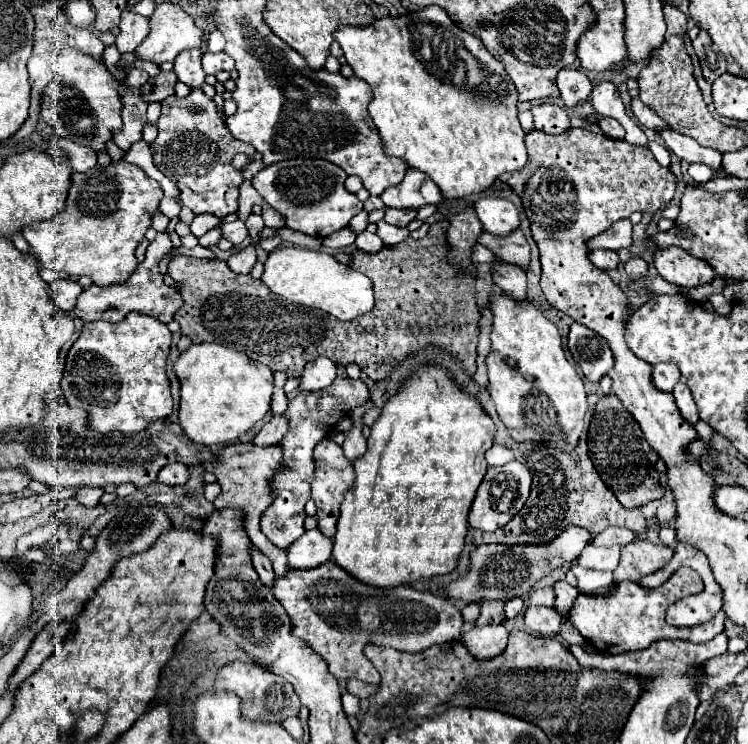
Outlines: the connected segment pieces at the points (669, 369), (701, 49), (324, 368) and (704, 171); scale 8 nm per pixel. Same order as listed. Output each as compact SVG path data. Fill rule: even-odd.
M655 364L653 366L653 384L663 390L663 392L671 392L675 388L675 384L679 382L681 378L681 372L675 364Z
M699 32L699 36L693 40L693 50L695 50L697 58L699 58L699 64L701 64L701 70L703 70L703 78L709 84L713 84L721 74L727 72L725 56L713 44L713 40L707 36L707 32Z
M319 356L313 362L305 364L303 376L301 376L301 390L303 392L315 392L315 390L325 390L327 386L333 384L337 378L337 366L333 360Z
M691 164L689 166L689 176L697 182L697 184L703 184L707 180L711 180L711 176L715 174L715 170L711 166L705 166L705 164Z

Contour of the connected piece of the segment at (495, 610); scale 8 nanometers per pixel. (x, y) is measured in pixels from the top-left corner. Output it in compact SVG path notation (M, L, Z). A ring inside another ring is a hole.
M483 602L481 614L475 620L475 628L483 628L487 624L501 624L505 620L503 606L505 606L505 602Z

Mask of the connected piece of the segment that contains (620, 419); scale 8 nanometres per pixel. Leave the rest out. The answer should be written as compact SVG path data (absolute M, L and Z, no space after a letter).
M607 394L597 402L587 436L589 436L591 460L599 476L603 478L607 488L613 490L613 494L625 508L637 508L645 502L651 502L663 496L663 488L659 486L659 474L655 470L657 454L651 450L647 440L643 438L639 424L623 408L617 396Z

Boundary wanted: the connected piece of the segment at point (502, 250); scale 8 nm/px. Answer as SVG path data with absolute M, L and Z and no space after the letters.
M515 230L515 234L507 234L503 238L499 238L495 234L481 232L477 242L483 244L485 248L489 248L499 260L505 260L505 262L511 262L511 264L517 264L523 268L529 266L531 252L529 252L529 244L521 230Z

